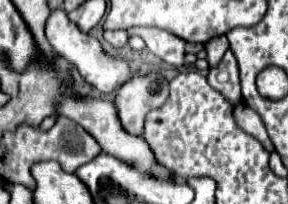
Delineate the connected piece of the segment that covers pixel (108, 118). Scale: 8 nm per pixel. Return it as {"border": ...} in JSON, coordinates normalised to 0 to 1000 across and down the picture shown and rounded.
{"border":[[[219,471],[205,500],[205,559],[260,588],[309,657],[323,657],[323,676],[344,696],[358,745],[378,745],[385,765],[406,765],[413,784],[434,784],[434,804],[462,804],[469,824],[483,824],[483,843],[517,843],[517,863],[552,863],[552,882],[608,882],[601,843],[587,843],[587,824],[552,804],[552,784],[531,765],[531,735],[517,725],[497,667],[448,667],[448,647],[420,627],[420,598],[406,588],[406,529],[392,500],[365,500],[337,480],[281,490],[253,471]]]}

